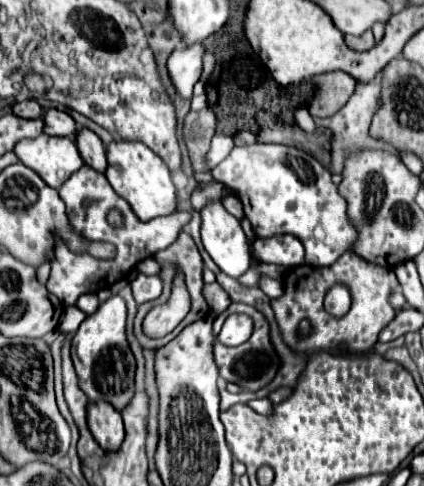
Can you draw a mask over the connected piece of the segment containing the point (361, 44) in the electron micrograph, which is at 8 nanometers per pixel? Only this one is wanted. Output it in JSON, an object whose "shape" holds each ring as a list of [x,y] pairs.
{"shape":[[[367,31],[363,33],[361,37],[353,37],[353,35],[345,35],[345,43],[355,49],[355,51],[369,51],[375,47],[375,41],[373,41],[373,33]]]}

